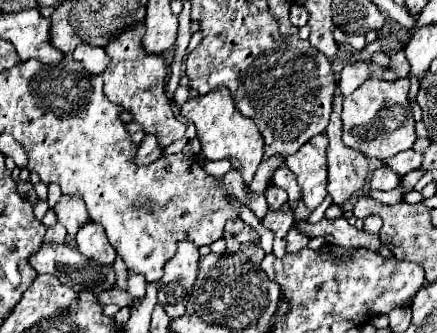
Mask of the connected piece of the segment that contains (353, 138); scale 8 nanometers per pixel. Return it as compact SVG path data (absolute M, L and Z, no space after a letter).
M368 79L364 85L360 85L352 95L344 99L342 141L370 159L388 159L400 151L410 149L416 141L416 133L414 117L406 101L408 87L408 79L400 79L396 83L388 83L384 79Z

